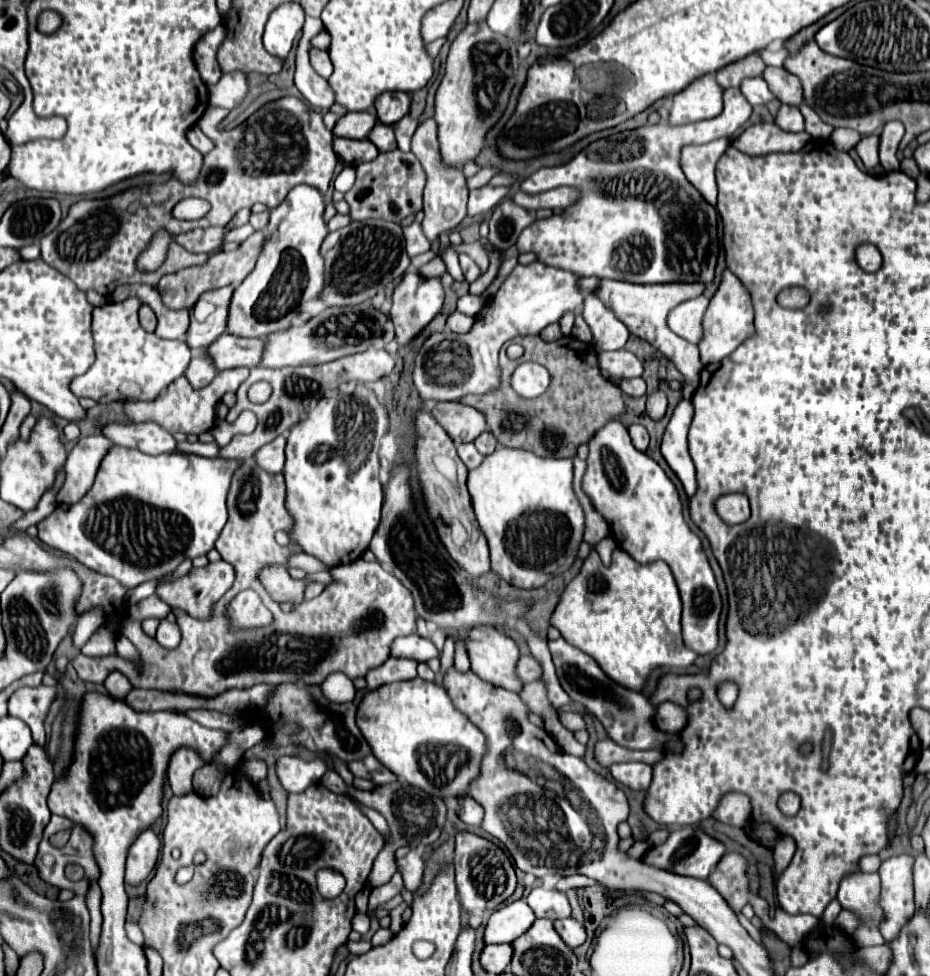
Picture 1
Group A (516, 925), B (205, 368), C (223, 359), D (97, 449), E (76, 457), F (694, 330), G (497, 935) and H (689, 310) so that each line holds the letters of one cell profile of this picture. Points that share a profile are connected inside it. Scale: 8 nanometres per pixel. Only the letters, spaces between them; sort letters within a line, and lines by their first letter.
A G
B
C
D E
F H

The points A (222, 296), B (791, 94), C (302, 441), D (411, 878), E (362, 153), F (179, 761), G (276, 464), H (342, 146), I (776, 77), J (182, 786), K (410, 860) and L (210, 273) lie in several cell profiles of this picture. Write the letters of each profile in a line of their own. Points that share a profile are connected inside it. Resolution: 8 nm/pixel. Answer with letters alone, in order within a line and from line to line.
A
B I
C
D K
E H
F J
G
L

